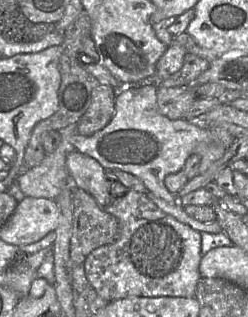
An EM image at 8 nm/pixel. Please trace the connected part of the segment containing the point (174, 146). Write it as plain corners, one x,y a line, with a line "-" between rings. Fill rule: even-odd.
144,84
124,86
118,90
115,98
115,114
102,130
90,136
76,133
70,141
73,148
97,160
106,170
122,170
138,177
154,196
169,204
177,204
178,197
169,192
165,186
165,177
182,171
186,160
194,153
201,157
199,174
205,173
213,162
220,159
227,148
210,142
210,134
206,126
197,121
187,119
172,120
161,115
156,106
157,85

